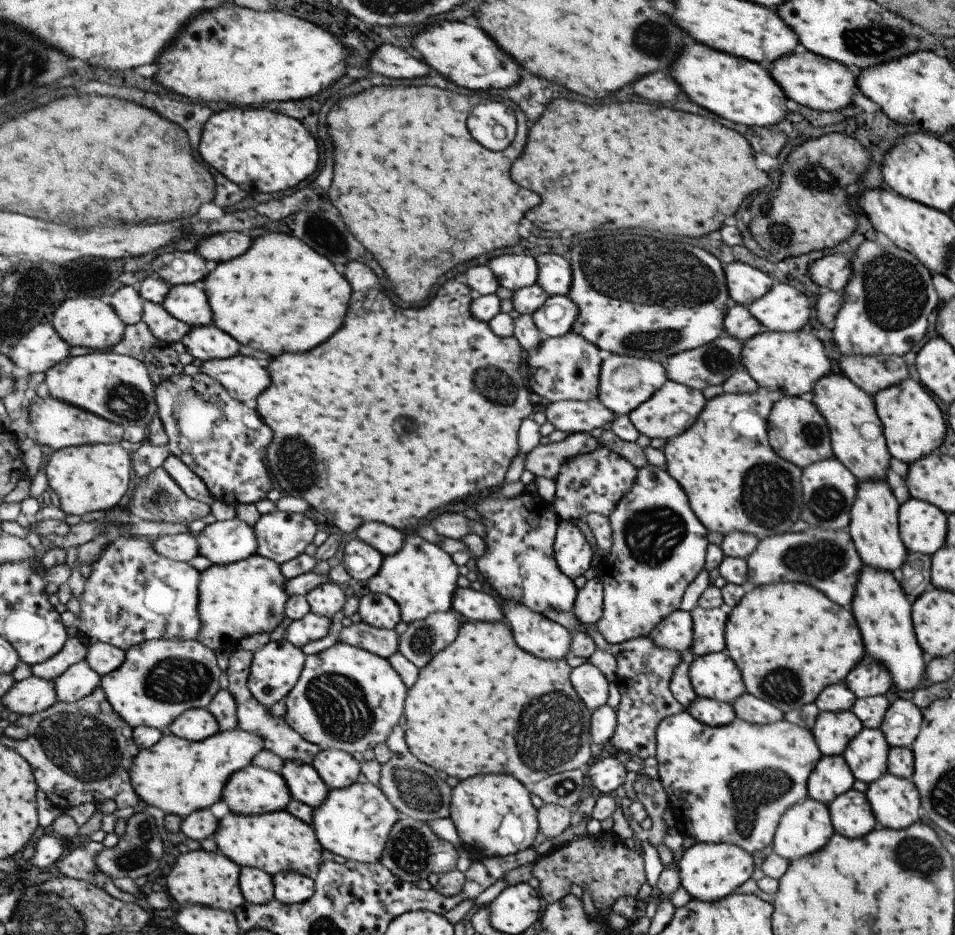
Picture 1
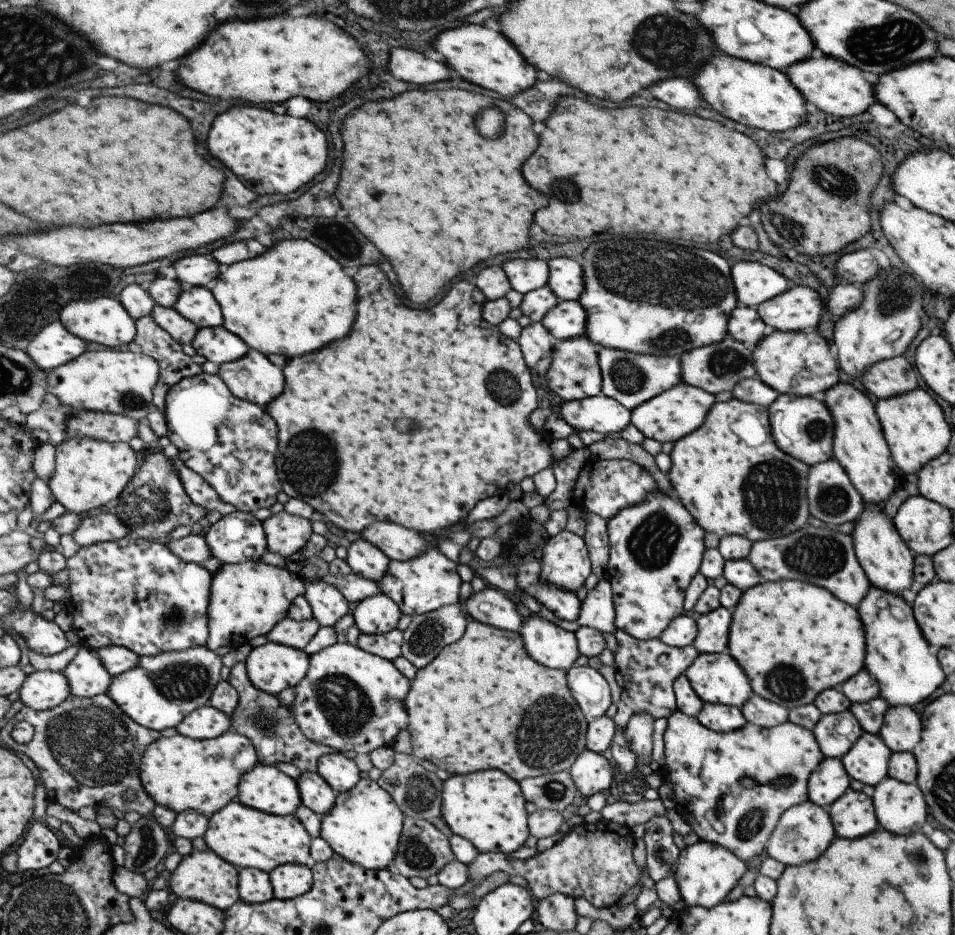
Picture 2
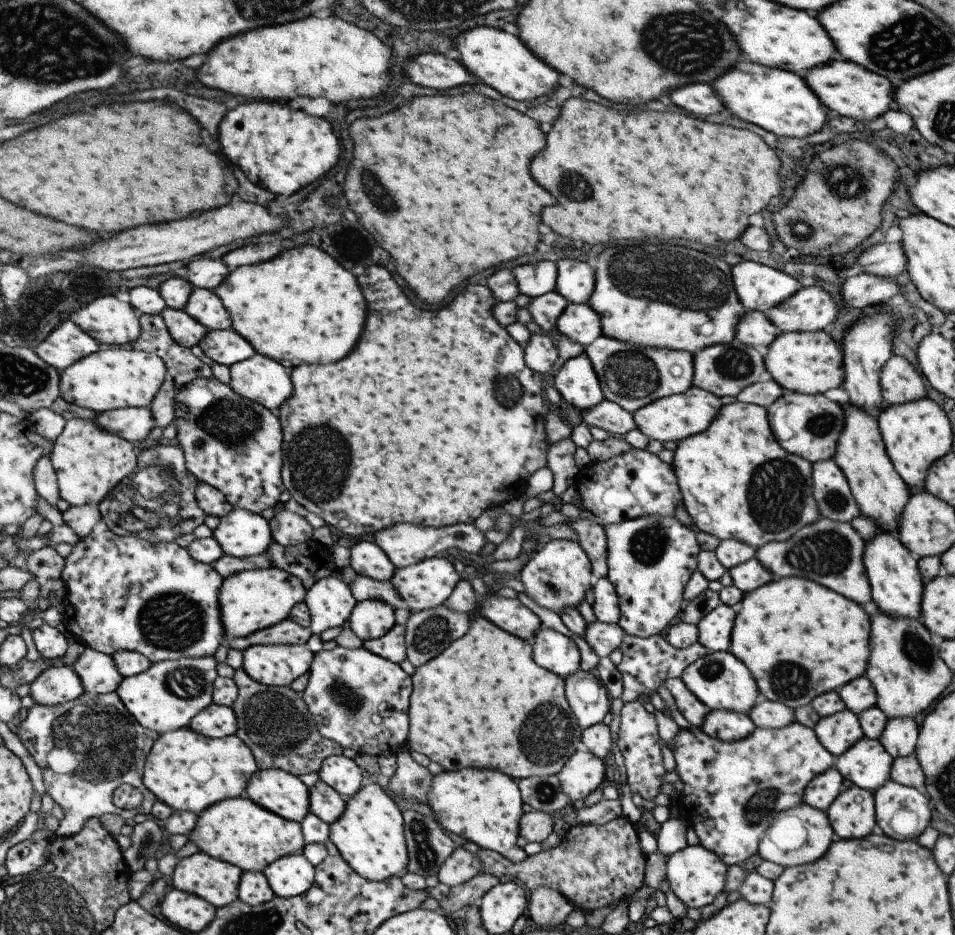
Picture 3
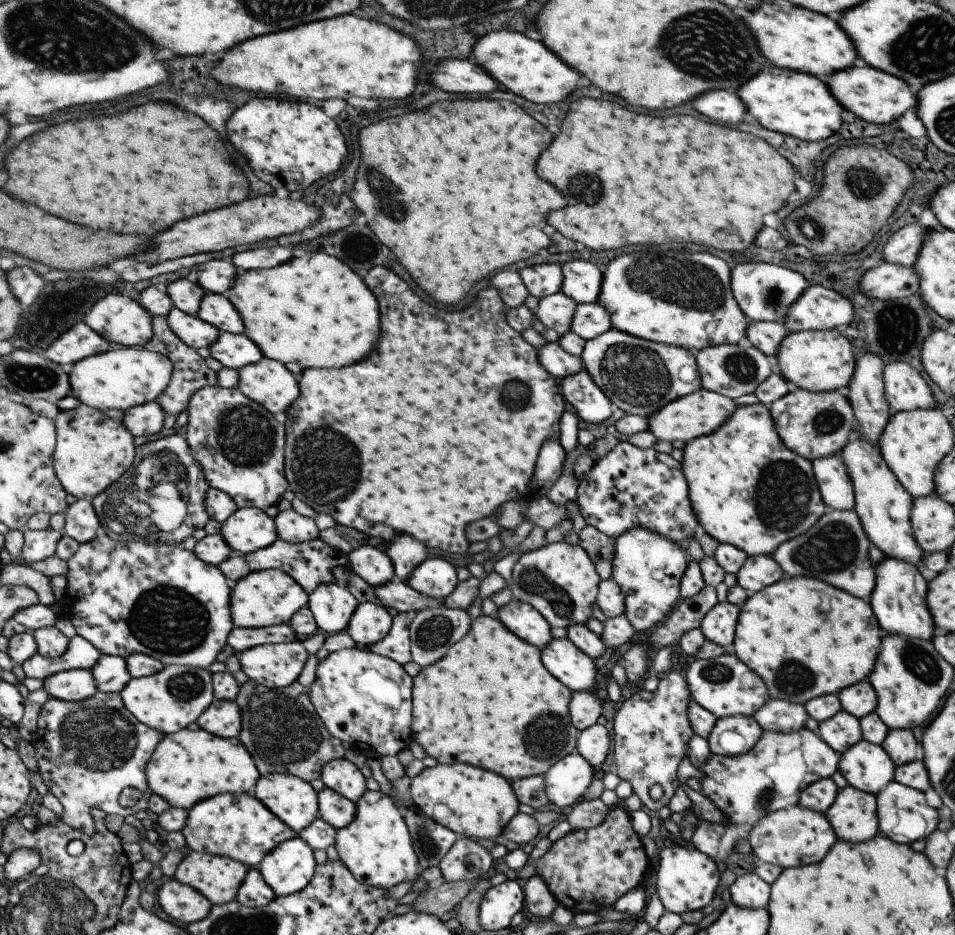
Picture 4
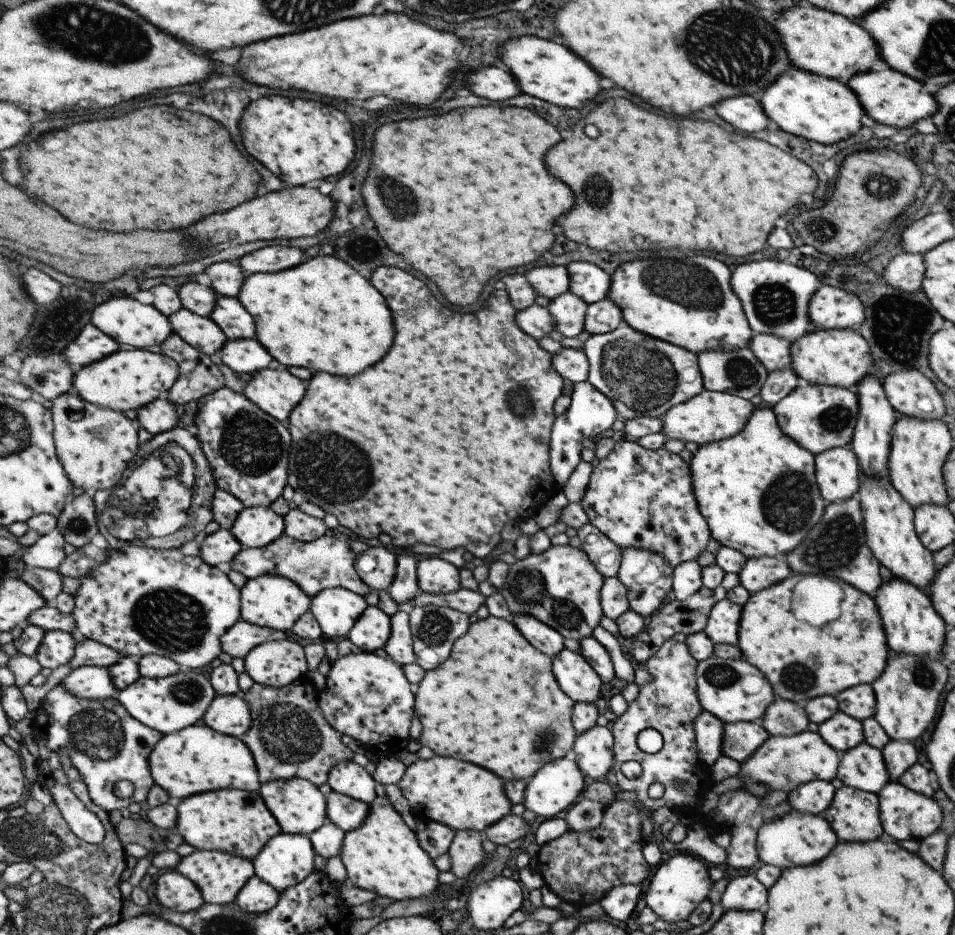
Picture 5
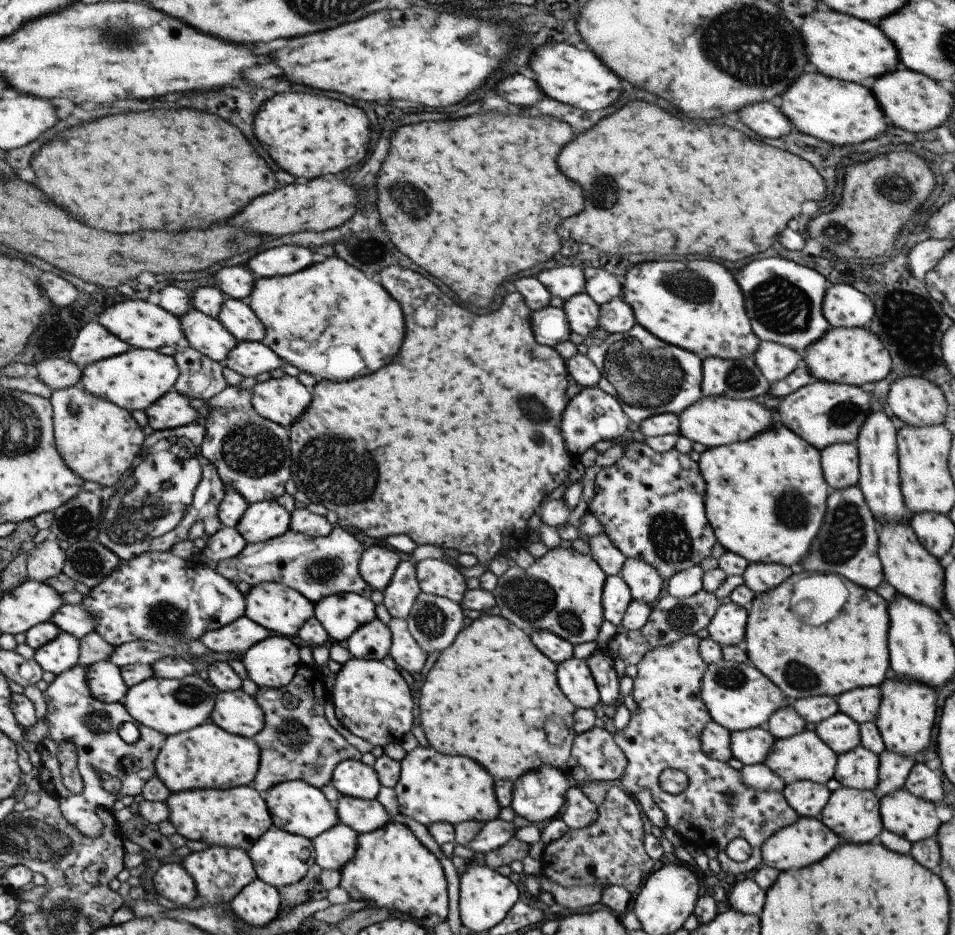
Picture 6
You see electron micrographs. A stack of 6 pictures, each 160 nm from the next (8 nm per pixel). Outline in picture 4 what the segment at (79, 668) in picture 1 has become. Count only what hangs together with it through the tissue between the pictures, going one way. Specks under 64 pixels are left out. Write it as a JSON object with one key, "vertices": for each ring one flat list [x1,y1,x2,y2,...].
{"vertices":[[102,655,91,670,104,693,120,693,133,679,126,660,120,656]]}

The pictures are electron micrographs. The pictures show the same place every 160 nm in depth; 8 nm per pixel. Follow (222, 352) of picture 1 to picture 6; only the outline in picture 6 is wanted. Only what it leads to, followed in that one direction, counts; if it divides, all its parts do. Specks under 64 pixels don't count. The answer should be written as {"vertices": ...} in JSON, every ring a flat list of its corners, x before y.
{"vertices":[[245,341,239,343,220,363,243,377,255,377,263,372,278,374,280,368,283,368,287,362,263,341]]}

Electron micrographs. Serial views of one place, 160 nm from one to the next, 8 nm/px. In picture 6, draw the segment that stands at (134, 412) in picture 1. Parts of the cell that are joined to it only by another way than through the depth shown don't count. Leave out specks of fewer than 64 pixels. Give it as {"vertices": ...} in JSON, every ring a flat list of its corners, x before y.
{"vertices":[[131,347,130,351,101,362,90,364,82,371,81,386,102,399,107,399,121,408,135,412,146,411,158,402,163,395,175,390,181,369,173,355,167,355,153,349]]}

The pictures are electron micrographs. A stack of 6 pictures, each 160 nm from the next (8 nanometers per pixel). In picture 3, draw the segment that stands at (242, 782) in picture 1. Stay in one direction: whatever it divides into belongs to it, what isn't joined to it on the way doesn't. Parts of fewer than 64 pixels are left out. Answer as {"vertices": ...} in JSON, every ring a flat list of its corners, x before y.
{"vertices":[[260,769,247,785,246,796,271,812,302,823,311,812,310,788,283,769]]}

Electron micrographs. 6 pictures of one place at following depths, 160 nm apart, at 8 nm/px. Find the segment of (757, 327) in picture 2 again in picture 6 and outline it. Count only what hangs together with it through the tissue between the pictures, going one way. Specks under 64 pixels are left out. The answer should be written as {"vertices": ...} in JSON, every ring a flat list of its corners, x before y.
{"vertices":[[759,341,752,359,768,383,781,380,802,363,797,351,771,341]]}

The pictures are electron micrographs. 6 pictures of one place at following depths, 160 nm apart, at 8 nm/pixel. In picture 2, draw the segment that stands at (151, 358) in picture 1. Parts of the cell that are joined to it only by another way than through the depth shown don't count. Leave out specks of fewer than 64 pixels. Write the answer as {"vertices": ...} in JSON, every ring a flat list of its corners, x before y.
{"vertices":[[146,316,136,320,136,328,138,331,135,335,135,340,129,345,129,350,136,353,143,353,147,356,158,360,161,368,161,375,158,380,158,386,154,390,154,404,151,407,150,415,147,422,153,430,157,438,168,436,169,427,166,419,166,398,168,397,170,388,181,382,184,378,194,377,204,372,202,365,196,364,183,352,183,346,178,343,166,330,163,330,153,319,152,316]]}

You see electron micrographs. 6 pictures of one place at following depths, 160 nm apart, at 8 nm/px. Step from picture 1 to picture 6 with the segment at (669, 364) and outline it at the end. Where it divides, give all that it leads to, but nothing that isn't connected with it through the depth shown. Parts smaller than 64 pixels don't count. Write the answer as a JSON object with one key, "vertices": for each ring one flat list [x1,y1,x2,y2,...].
{"vertices":[[707,357,701,361,701,372,701,397,752,399,768,393,768,382,751,357,737,360]]}

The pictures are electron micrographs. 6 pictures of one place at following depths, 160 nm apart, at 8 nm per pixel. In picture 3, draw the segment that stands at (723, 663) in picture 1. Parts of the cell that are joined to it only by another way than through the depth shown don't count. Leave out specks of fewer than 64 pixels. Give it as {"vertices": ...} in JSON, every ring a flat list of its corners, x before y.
{"vertices":[[728,650,707,652,686,666,680,674,687,690,709,710,747,712,761,698,747,667]]}

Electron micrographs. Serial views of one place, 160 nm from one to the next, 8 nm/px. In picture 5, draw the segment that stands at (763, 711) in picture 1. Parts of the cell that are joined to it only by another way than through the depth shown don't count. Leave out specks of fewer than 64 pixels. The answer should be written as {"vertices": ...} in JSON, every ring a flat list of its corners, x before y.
{"vertices":[[775,697,760,716,758,723,768,735,791,736,807,729,808,718,803,704]]}

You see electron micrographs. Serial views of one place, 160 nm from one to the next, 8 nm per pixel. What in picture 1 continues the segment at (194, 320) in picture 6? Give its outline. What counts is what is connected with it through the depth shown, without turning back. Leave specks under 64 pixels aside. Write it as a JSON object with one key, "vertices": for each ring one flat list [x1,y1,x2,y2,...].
{"vertices":[[150,301,144,304,143,321,151,328,151,333,155,334,156,338,172,344,182,343,183,338,192,330,187,322,170,314,164,305]]}

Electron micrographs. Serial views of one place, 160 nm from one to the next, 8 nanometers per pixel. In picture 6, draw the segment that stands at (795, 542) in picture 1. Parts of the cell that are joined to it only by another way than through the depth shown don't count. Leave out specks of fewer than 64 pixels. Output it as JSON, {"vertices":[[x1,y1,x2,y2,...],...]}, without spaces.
{"vertices":[[858,485,841,490,830,490,826,498,825,514,813,539,809,552,796,569,808,572,833,573,853,584,873,591,884,579,876,548,877,522,873,518]]}

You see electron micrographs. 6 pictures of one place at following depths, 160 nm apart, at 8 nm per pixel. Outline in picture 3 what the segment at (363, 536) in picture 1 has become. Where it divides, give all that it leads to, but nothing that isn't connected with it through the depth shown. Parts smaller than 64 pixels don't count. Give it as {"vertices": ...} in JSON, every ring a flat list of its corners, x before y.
{"vertices":[[409,523,392,524,373,533,374,543,385,553,394,568,408,567,417,564,426,558,442,554,445,550,463,550,467,554,479,553,485,538,478,532,472,523,455,523,446,527,421,527]]}

